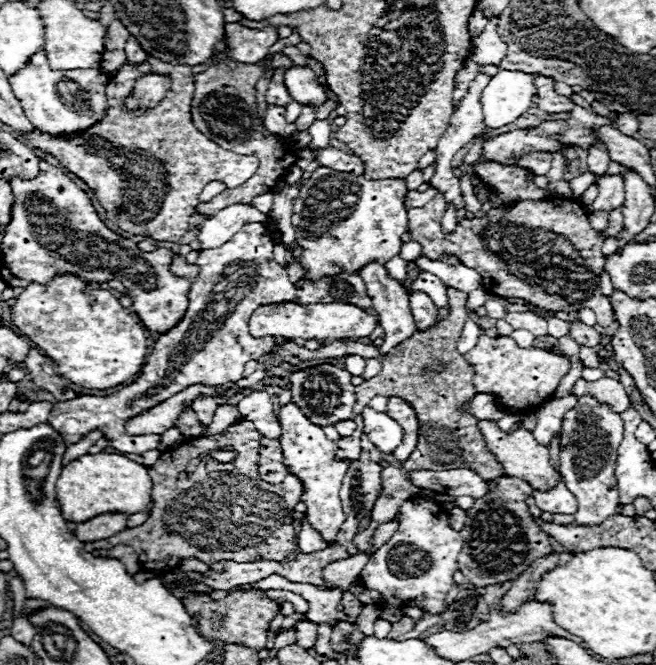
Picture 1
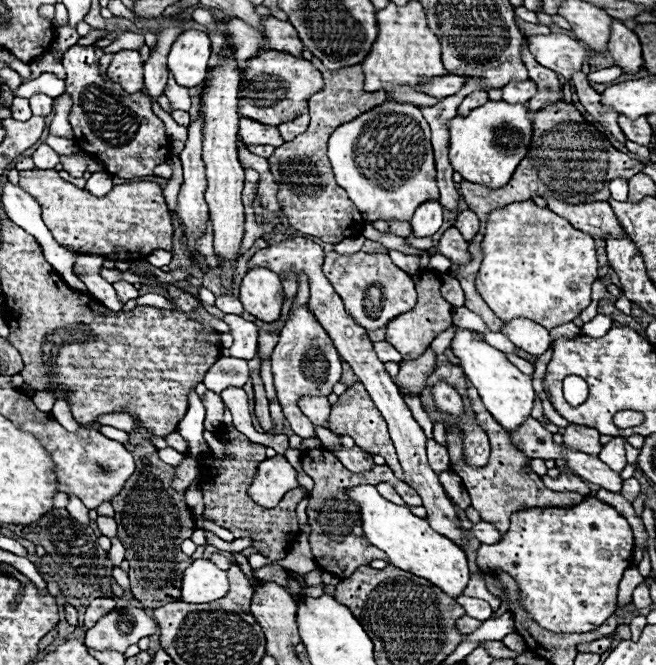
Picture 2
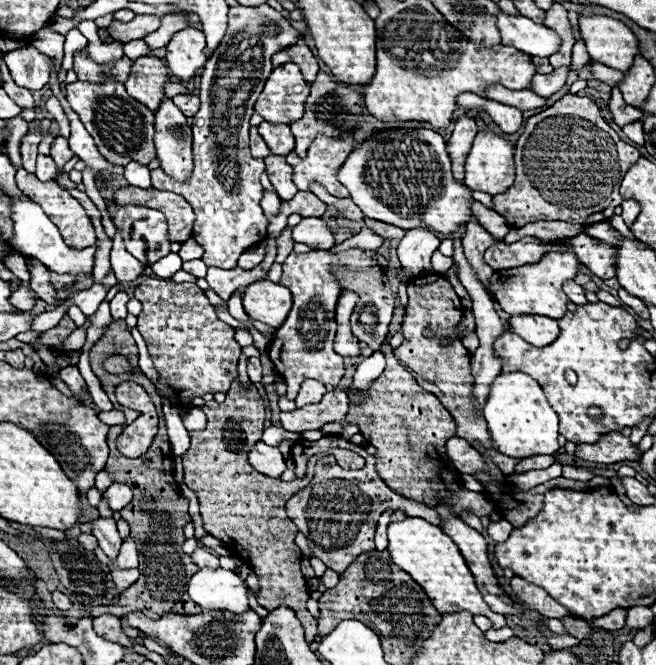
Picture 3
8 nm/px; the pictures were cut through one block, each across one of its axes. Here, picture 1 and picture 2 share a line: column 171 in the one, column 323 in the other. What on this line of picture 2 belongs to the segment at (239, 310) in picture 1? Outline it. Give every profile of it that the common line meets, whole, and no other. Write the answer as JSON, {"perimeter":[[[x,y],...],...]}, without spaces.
{"perimeter":[[[306,306],[294,310],[290,314],[290,320],[284,324],[278,344],[270,356],[272,362],[272,376],[274,386],[278,392],[278,402],[284,410],[284,416],[292,428],[292,432],[300,438],[314,438],[314,424],[306,420],[306,416],[298,408],[298,400],[302,396],[328,396],[332,394],[332,388],[340,382],[342,368],[340,368],[340,356],[328,338],[328,334],[322,330],[318,320],[310,314]]]}

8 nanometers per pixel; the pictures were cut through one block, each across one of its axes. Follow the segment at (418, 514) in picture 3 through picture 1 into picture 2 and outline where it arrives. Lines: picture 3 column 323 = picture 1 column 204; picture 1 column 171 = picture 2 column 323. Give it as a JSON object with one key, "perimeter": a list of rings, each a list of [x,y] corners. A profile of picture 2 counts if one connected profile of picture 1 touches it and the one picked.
{"perimeter":[[[314,448],[314,450],[304,452],[302,466],[304,466],[304,472],[316,484],[310,498],[308,498],[308,508],[306,508],[308,522],[312,526],[310,550],[314,554],[316,564],[340,580],[350,576],[358,566],[370,564],[372,560],[384,559],[389,564],[389,559],[382,550],[378,550],[378,548],[370,546],[370,542],[366,542],[362,528],[360,528],[358,508],[352,502],[346,502],[346,496],[342,494],[342,490],[348,490],[348,486],[360,486],[362,482],[370,482],[372,486],[376,486],[380,482],[390,482],[396,488],[396,492],[402,496],[402,500],[408,502],[408,506],[422,506],[420,496],[406,482],[398,480],[388,466],[374,466],[368,474],[354,474],[354,472],[346,470],[340,464],[340,460],[324,448]]]}

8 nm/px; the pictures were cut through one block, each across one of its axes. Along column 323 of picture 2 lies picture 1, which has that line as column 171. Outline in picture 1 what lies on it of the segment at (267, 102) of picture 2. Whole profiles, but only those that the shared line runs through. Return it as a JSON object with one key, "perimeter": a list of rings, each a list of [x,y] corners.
{"perimeter":[[[150,72],[146,76],[140,76],[134,82],[132,96],[126,98],[124,106],[128,106],[130,112],[134,112],[134,110],[148,110],[152,106],[158,106],[158,102],[170,90],[170,84],[172,84],[172,80],[162,76],[162,74]]]}

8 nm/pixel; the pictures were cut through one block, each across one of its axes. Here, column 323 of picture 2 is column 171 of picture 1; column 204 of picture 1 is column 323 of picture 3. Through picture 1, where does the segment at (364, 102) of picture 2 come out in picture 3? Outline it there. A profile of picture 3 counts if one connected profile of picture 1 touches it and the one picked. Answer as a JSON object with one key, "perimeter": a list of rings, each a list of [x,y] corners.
{"perimeter":[[[346,134],[342,138],[316,136],[308,148],[308,158],[302,160],[294,152],[286,156],[294,168],[294,184],[298,190],[308,190],[312,182],[320,182],[332,196],[348,196],[348,190],[338,182],[338,170],[346,162],[352,150],[354,138]]]}

